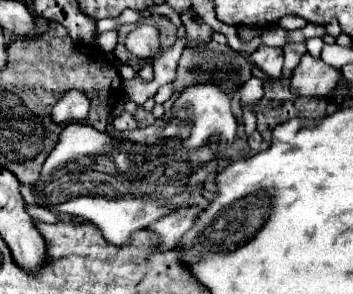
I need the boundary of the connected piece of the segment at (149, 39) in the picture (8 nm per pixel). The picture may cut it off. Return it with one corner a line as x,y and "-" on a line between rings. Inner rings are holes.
138,24
138,28
126,36
126,48
138,58
151,56
160,50
159,31
152,24

